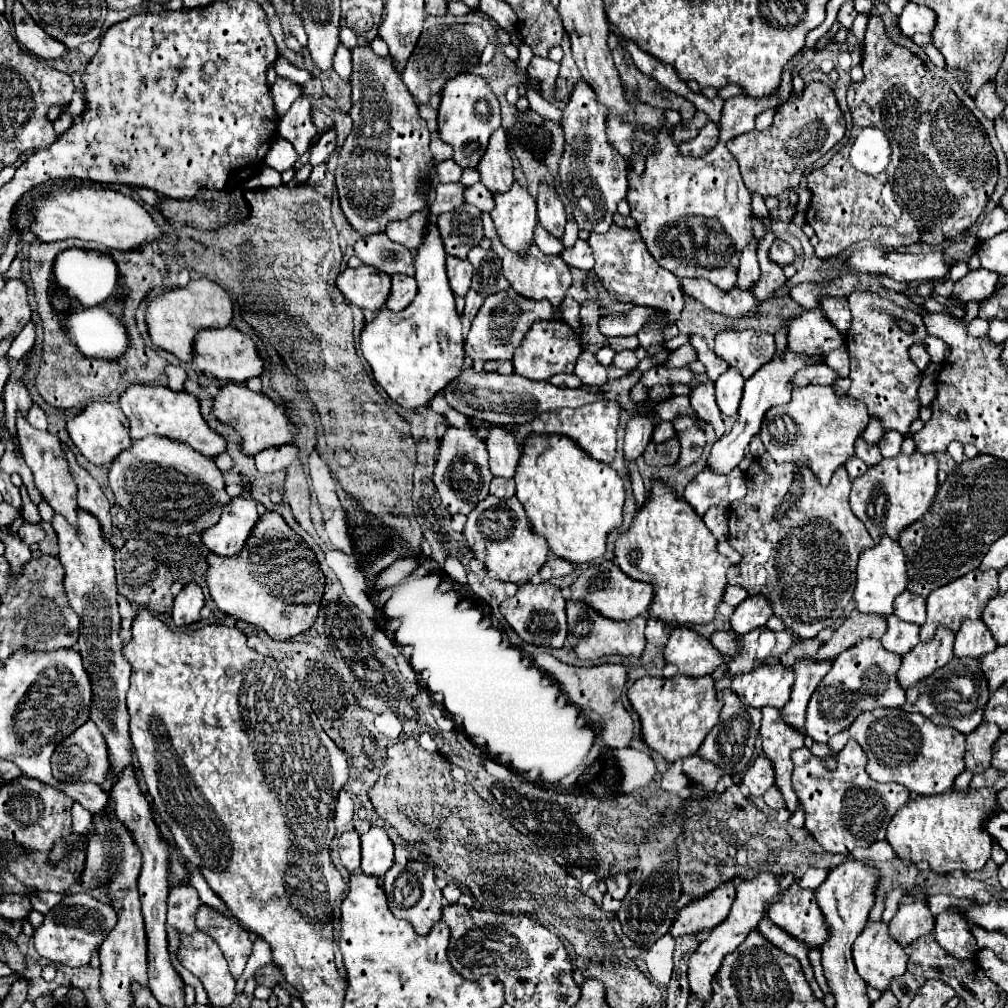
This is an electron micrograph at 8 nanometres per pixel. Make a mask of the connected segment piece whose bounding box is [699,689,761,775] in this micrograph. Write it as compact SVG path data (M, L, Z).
M725 689L719 693L719 697L723 699L723 709L721 709L721 723L717 723L709 735L705 737L703 745L699 747L701 757L721 765L729 775L737 775L741 771L745 771L745 767L751 763L751 755L753 755L753 745L755 739L759 735L759 721L761 721L761 711L753 709L753 707L745 707L743 701L737 697L737 693L733 693L731 689Z

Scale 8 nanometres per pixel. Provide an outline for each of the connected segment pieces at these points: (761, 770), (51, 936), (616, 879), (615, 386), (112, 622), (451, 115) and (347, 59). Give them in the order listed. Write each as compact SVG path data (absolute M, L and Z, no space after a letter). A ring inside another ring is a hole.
M759 755L743 775L743 783L749 787L751 795L763 795L771 785L775 785L771 761L765 755Z
M85 893L67 895L59 905L55 905L45 915L45 921L35 929L33 935L35 949L41 957L49 959L55 965L83 967L89 965L91 957L99 951L101 941L105 941L109 929L113 929L115 923L117 923L117 911L111 909L109 905L103 905Z
M619 873L619 875L613 875L613 877L605 879L605 885L607 885L607 893L609 893L613 899L619 899L619 901L621 901L621 899L625 897L625 893L629 891L631 879L629 879L627 875Z
M633 371L633 373L627 373L625 377L619 377L619 379L613 379L605 385L601 385L601 397L603 399L617 399L625 411L629 413L636 413L637 406L630 399L629 393L633 385L637 385L641 381L641 371Z
M77 509L77 517L79 523L73 527L65 521L65 517L61 517L59 513L55 513L53 517L53 529L57 533L59 539L59 561L65 567L65 593L69 599L69 605L73 607L73 611L79 615L81 619L81 629L79 629L79 653L83 657L83 665L91 677L93 683L93 705L89 711L91 721L97 723L97 727L101 729L107 747L109 747L109 759L111 759L111 775L109 775L109 783L113 785L117 779L117 773L123 767L135 765L133 755L129 753L131 749L131 739L129 739L129 713L127 713L127 691L129 691L129 675L131 675L131 665L129 661L125 661L123 655L123 639L119 637L119 629L121 629L121 617L119 617L119 607L117 607L117 585L115 585L115 567L113 567L113 555L115 549L113 545L109 545L109 541L105 541L105 537L101 537L101 525L97 525L97 517L93 517L93 513L85 513L85 509Z
M459 73L449 79L441 91L439 105L439 135L447 141L455 155L453 159L465 169L475 167L487 149L487 141L493 131L501 127L501 109L495 93L485 77L477 73Z
M343 45L337 47L335 59L333 59L333 69L335 69L345 81L349 81L349 75L351 75L351 53L349 53L349 49L345 49Z

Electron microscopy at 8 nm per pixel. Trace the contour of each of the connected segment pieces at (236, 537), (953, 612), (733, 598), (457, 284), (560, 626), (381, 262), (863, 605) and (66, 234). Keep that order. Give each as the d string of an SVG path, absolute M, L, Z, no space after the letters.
M251 497L231 499L221 521L203 531L205 547L223 557L237 555L245 547L245 541L249 539L249 533L253 533L253 525L257 525L261 513L265 513L265 507Z
M975 569L973 573L967 573L965 577L959 577L957 581L951 581L949 585L943 585L941 589L933 591L927 597L927 621L921 627L921 641L931 641L933 633L939 625L957 631L965 617L979 619L985 605L999 593L997 577L999 577L999 573L995 569L989 569L985 573L981 573L981 569Z
M727 585L725 589L725 595L723 595L723 601L737 607L743 599L747 599L747 589L739 587L739 585Z
M447 257L447 277L449 277L453 293L455 295L465 295L471 287L473 265L469 263L469 259L461 261L457 257Z
M523 583L511 599L499 605L499 611L523 641L537 647L563 647L567 637L567 621L565 597L559 587L551 583Z
M373 233L355 243L355 255L375 269L381 269L389 275L405 273L415 275L413 255L403 245L393 243L385 233Z
M881 537L881 541L871 547L863 549L859 555L857 565L857 585L855 585L855 607L863 613L879 613L891 615L893 601L907 589L907 569L905 569L905 555L897 541L891 537Z
M73 189L73 191L57 191L55 195L41 195L31 205L33 211L33 225L31 229L35 235L45 241L59 241L59 239L83 239L101 243L115 251L137 251L141 245L151 241L163 241L161 227L153 221L147 209L137 203L135 199L109 189Z

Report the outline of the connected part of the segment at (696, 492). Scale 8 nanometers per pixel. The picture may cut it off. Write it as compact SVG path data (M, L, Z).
M739 467L729 473L713 473L713 469L703 469L685 487L683 497L699 515L705 515L709 507L729 507L735 499L745 497L745 493L745 475Z

